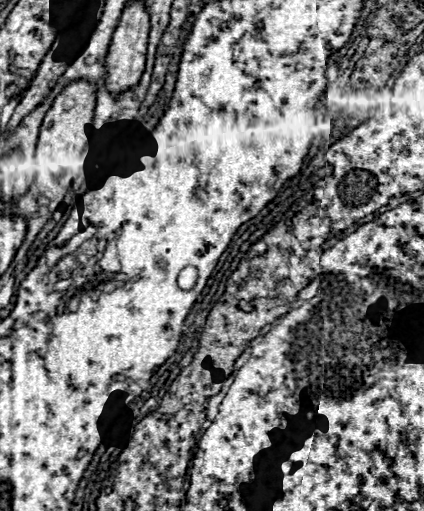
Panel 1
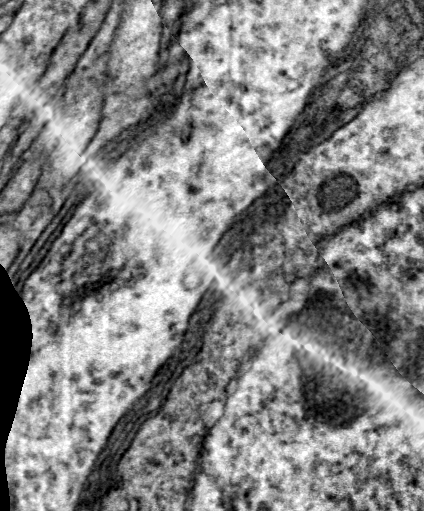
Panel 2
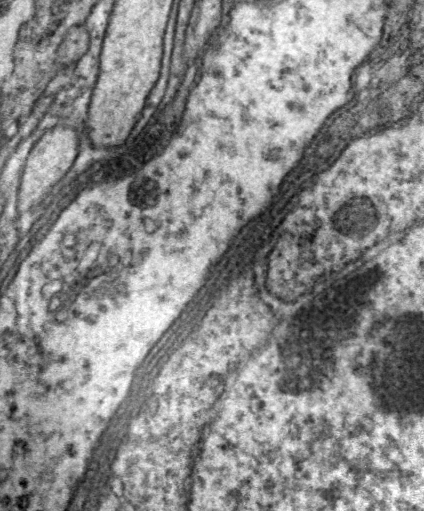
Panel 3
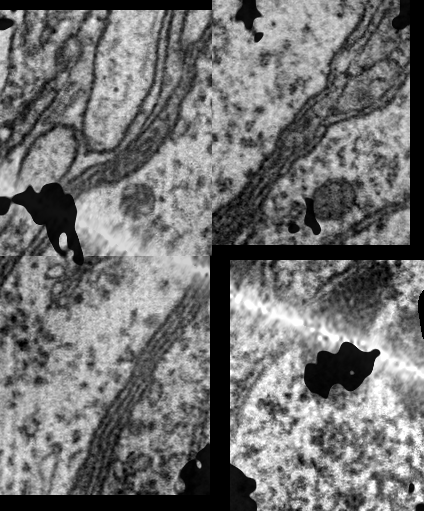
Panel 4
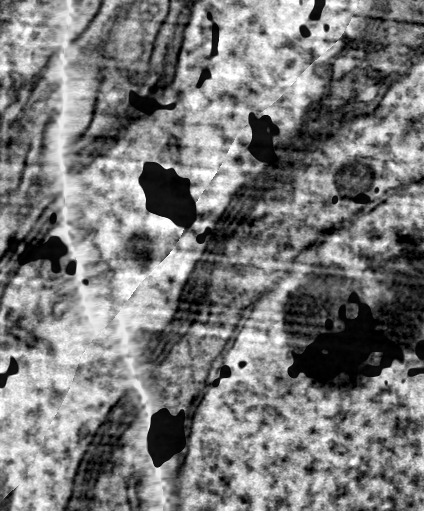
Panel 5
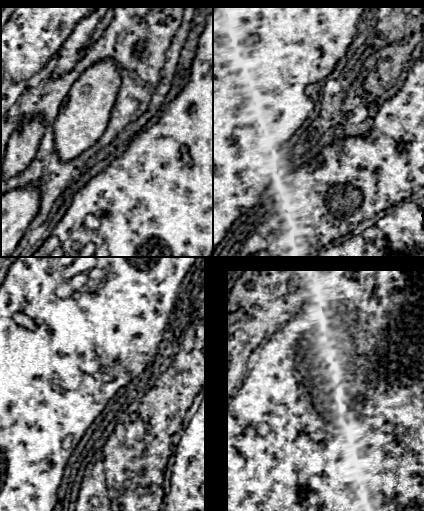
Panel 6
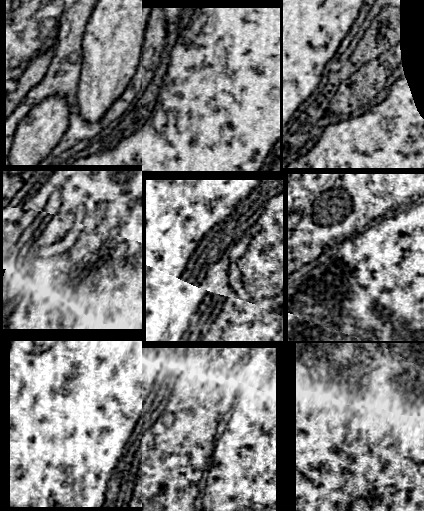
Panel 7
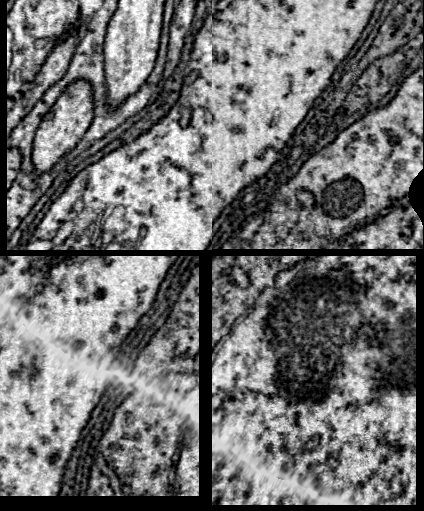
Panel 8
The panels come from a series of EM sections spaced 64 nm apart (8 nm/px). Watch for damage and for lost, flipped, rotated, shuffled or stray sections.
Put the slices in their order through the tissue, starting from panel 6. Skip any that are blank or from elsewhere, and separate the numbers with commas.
6, 5, 1, 2, 8, 7, 4, 3

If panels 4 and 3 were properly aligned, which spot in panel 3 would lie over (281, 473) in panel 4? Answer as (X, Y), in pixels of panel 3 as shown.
(258, 467)

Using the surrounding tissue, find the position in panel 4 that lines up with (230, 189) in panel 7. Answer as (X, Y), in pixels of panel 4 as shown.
(230, 173)

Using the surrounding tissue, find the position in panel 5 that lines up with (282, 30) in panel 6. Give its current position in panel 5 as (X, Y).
(272, 34)

